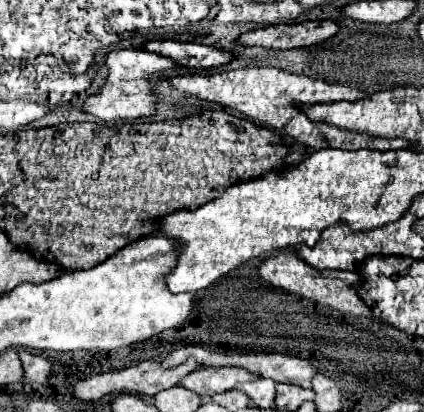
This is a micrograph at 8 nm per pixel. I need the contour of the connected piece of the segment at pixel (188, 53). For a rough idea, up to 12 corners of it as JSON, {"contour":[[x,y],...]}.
{"contour":[[174,40],[142,44],[178,66],[212,68],[232,58],[228,50]]}

